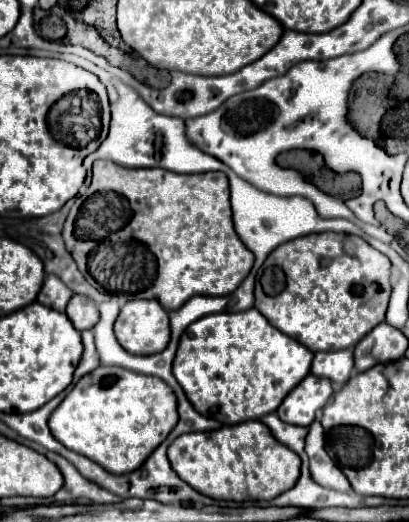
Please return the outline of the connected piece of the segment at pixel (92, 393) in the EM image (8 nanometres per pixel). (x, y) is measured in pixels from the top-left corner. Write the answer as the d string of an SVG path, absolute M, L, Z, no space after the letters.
M106 365L84 375L48 421L52 435L64 447L86 455L110 473L136 471L176 423L176 397L162 379Z

